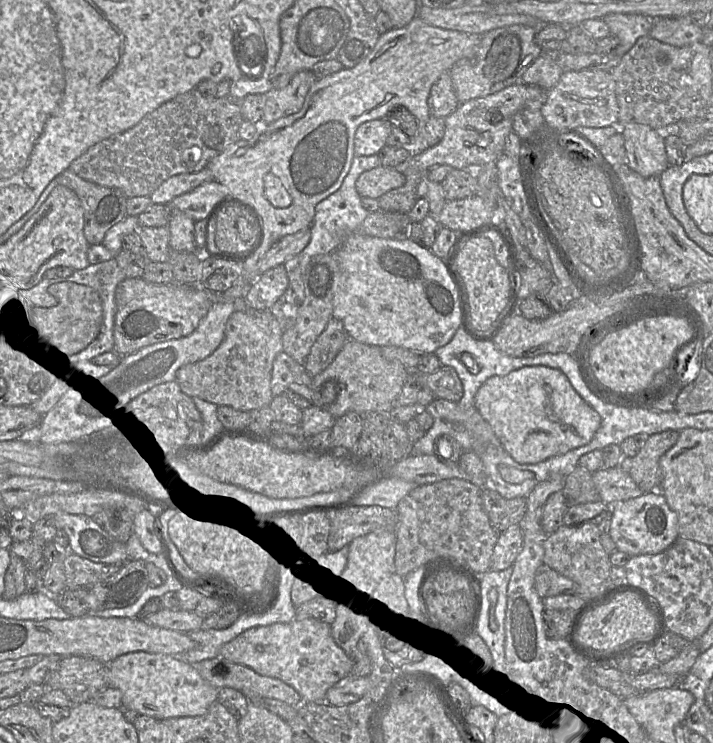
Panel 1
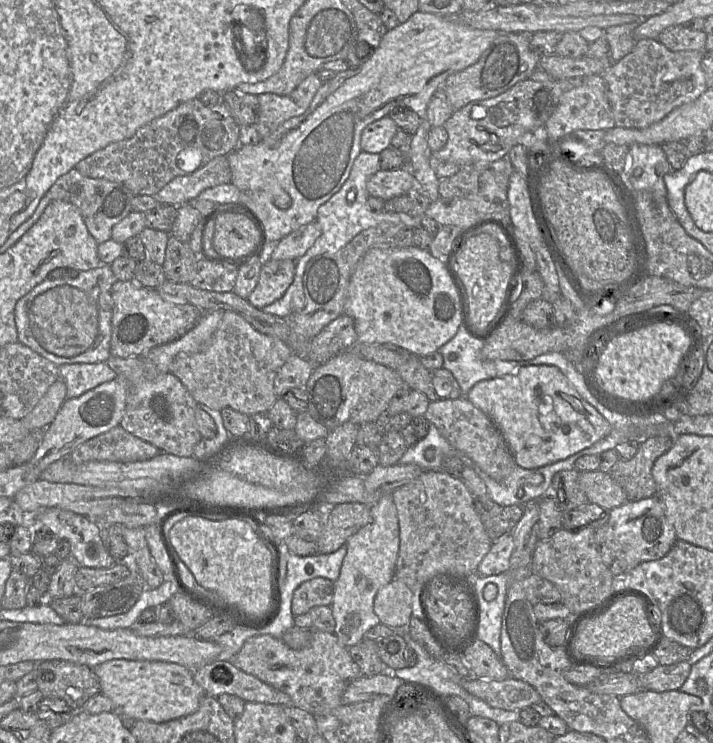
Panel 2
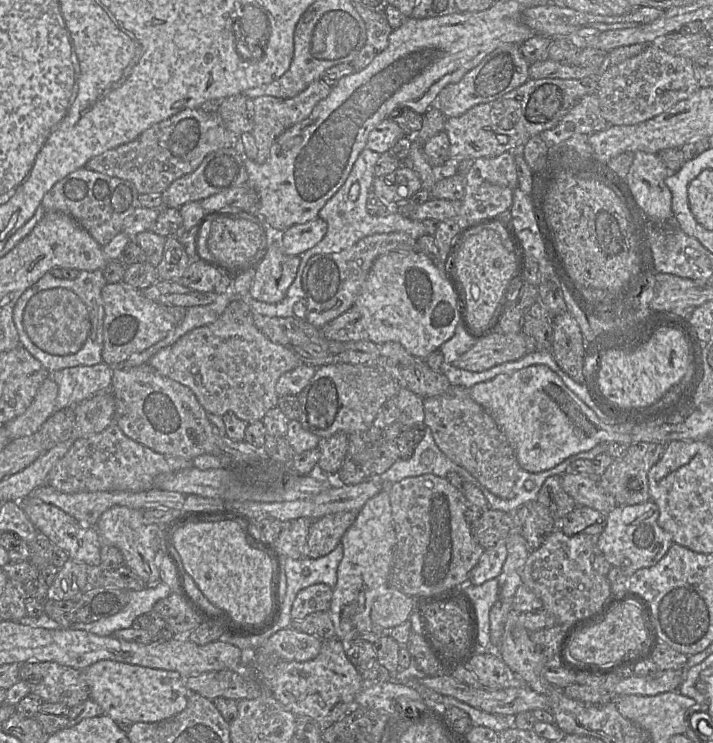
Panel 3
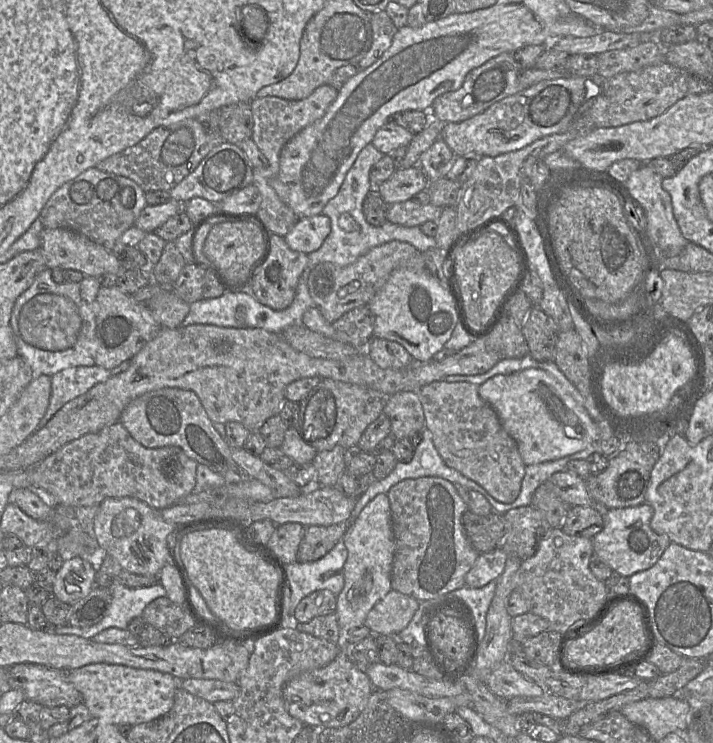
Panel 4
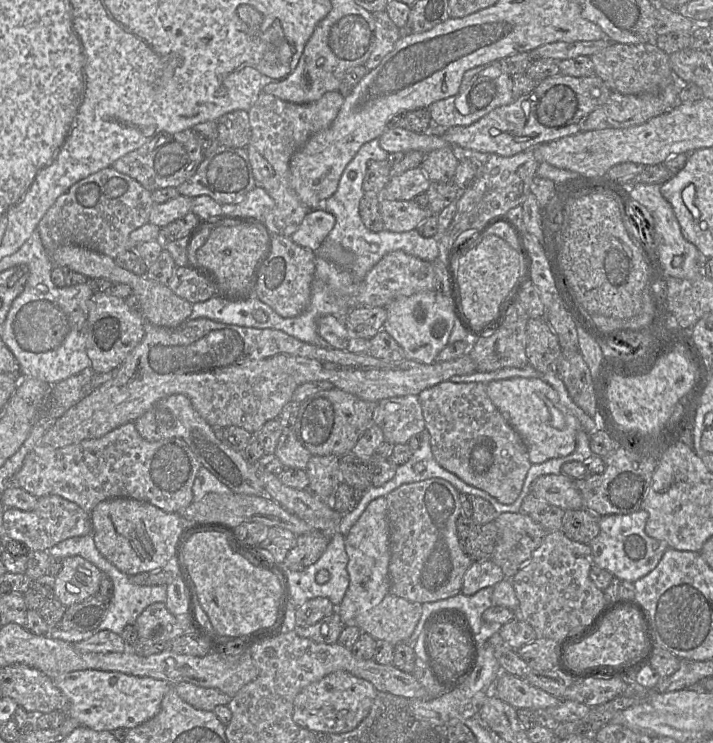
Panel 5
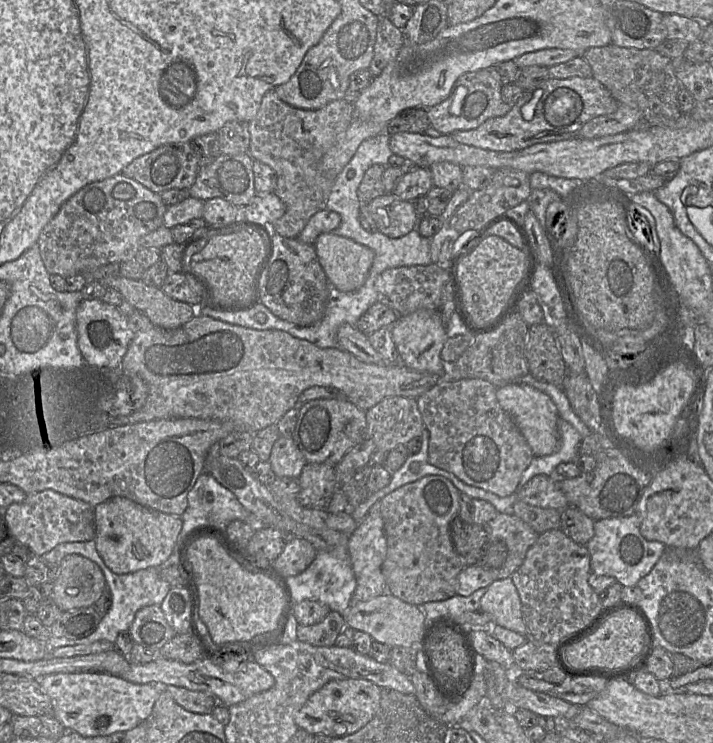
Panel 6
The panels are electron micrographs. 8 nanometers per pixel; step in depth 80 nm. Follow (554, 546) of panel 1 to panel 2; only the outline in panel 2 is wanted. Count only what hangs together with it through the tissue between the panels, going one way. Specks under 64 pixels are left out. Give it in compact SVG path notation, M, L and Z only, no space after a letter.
M591 527L568 531L559 529L550 538L539 540L532 556L532 573L554 584L561 594L561 602L574 614L572 617L589 610L604 601L612 591L610 567L605 565L597 550L597 530Z

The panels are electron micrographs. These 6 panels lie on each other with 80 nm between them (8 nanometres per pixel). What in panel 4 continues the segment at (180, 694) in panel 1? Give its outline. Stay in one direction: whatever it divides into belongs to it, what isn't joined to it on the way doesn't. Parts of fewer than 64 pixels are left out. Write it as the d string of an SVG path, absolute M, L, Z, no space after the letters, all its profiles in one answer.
M94 663L70 670L67 673L69 680L82 694L83 703L88 708L92 718L98 718L116 726L128 724L132 727L167 714L174 705L174 696L179 687L179 681L168 673L117 664Z

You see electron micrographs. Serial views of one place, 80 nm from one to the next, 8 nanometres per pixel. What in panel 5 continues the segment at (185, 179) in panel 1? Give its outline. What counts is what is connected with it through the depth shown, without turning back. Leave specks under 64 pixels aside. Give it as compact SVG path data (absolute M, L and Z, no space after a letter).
M219 145L198 166L196 173L179 187L179 195L195 198L209 196L223 206L232 206L244 199L257 186L246 148Z

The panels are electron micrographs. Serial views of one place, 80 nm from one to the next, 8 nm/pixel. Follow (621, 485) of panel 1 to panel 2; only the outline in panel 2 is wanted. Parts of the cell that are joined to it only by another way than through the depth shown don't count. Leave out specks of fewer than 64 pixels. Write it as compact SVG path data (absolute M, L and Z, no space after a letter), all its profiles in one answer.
M600 470L579 472L579 485L589 503L597 504L607 510L628 501L624 491L610 474Z

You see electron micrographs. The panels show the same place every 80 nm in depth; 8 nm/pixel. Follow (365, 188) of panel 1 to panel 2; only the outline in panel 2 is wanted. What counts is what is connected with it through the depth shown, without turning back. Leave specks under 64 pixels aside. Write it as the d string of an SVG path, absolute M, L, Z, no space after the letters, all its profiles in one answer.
M409 168L378 170L369 177L366 188L370 196L386 201L417 188L417 180Z

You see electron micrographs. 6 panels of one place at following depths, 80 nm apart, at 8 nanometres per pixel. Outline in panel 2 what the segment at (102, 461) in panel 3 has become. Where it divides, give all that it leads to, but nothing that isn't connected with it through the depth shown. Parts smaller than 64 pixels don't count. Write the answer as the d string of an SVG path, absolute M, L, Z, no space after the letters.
M120 425L78 445L68 457L76 463L89 461L135 462L154 458L160 450L127 432Z

